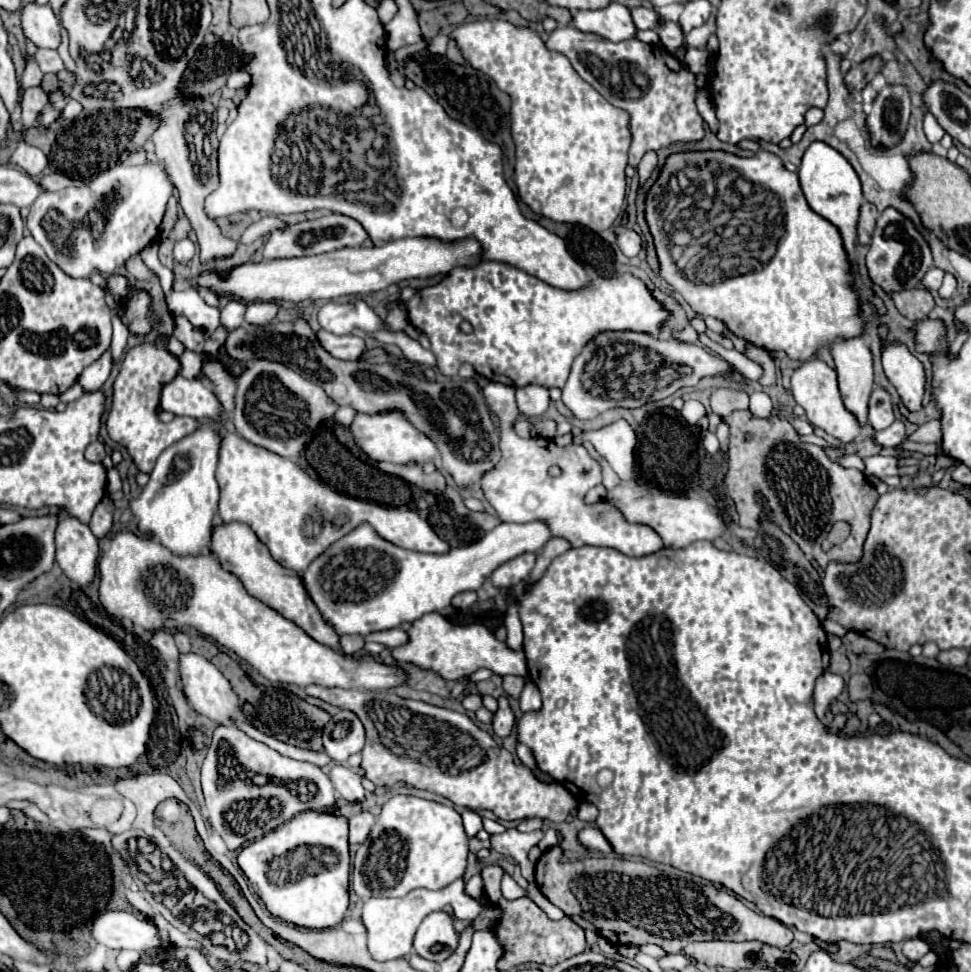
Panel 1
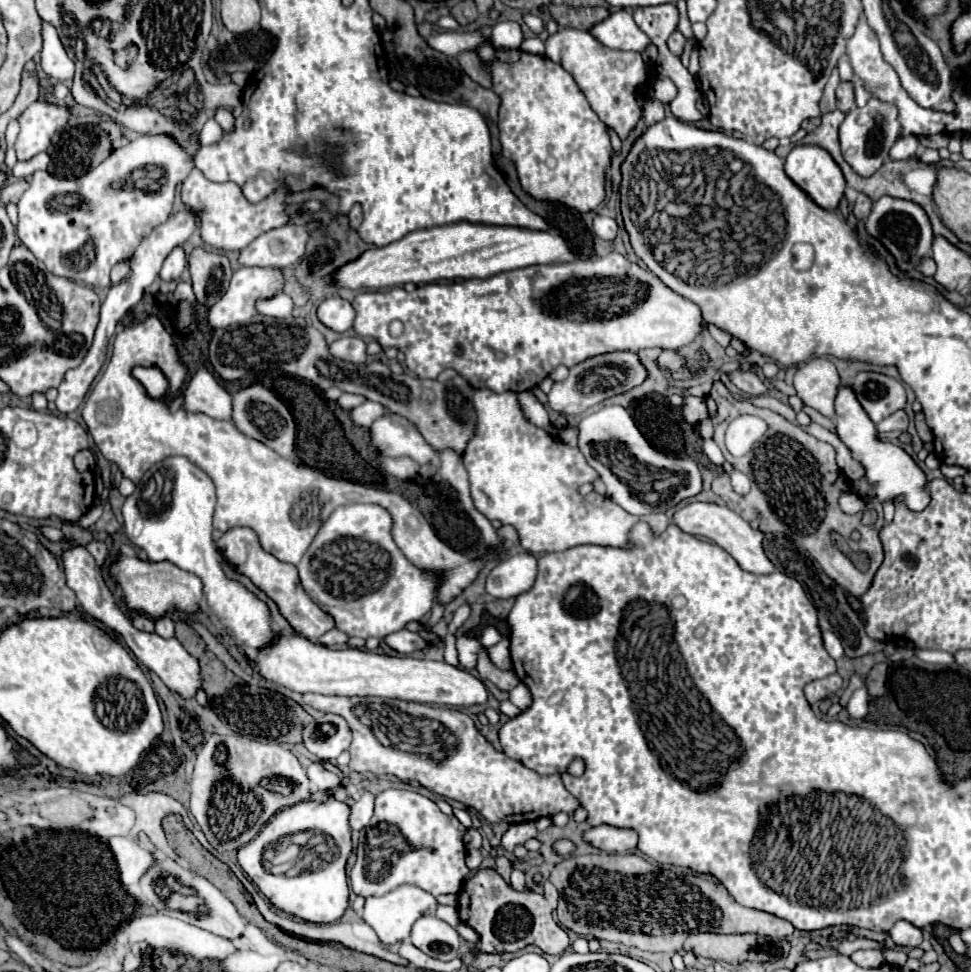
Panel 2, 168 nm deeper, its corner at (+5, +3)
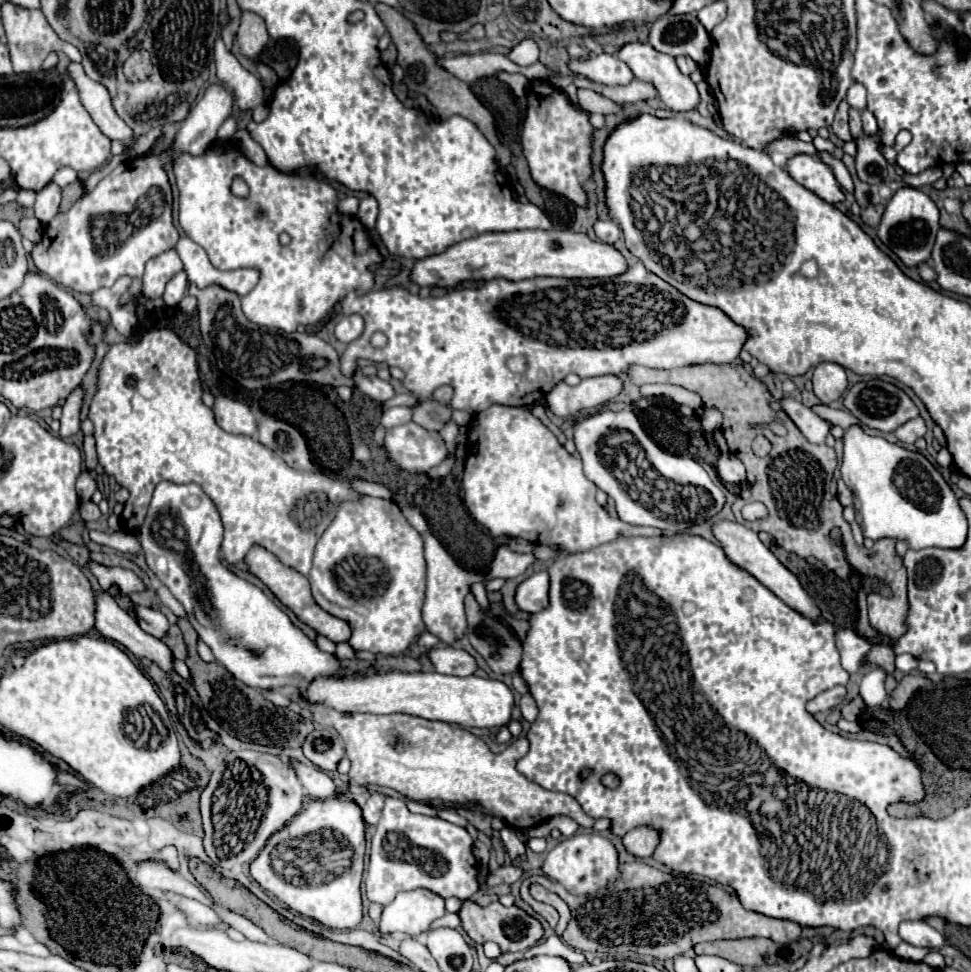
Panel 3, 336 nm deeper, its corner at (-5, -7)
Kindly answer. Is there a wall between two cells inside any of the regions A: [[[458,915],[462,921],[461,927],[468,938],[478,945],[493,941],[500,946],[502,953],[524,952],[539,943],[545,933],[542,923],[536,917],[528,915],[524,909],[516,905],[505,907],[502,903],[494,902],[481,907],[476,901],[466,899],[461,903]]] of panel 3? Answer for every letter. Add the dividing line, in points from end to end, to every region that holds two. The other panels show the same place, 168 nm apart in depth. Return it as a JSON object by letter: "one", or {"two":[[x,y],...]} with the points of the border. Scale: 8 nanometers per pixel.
{"A":"one"}

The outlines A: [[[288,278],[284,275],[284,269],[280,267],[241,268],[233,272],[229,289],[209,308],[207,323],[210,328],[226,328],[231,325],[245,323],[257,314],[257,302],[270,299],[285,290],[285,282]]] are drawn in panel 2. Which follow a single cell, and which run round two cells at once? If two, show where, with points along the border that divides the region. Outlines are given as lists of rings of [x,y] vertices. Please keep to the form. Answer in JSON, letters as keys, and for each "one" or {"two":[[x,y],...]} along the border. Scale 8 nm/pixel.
{"A":"one"}

